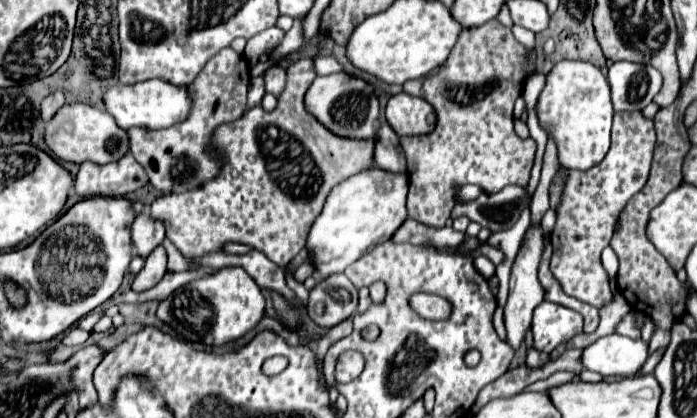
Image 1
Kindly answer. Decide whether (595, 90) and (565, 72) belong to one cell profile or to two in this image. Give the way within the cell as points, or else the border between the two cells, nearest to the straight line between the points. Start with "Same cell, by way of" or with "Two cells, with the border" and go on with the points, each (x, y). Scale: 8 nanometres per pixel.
Same cell, by way of (579, 83)

